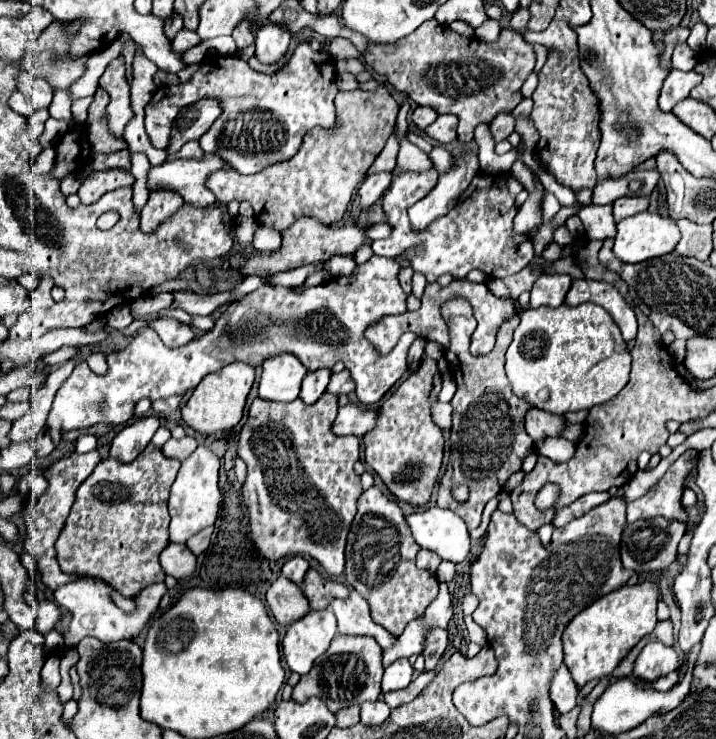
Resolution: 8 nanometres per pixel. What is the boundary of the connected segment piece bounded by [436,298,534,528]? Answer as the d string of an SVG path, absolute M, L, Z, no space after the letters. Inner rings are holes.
M464 298L448 300L442 307L442 315L449 322L452 344L446 350L446 358L460 364L460 376L456 378L458 390L452 398L452 434L450 434L450 460L444 478L438 486L438 506L450 508L456 512L468 528L476 528L482 520L482 510L490 498L502 492L504 482L522 468L522 460L534 452L534 442L524 430L524 416L532 408L522 398L514 396L510 390L510 382L504 372L504 354L508 350L512 332L516 330L520 318L518 314L502 324L498 332L496 346L486 356L472 356L468 352L470 344L470 332L474 326L473 309ZM454 482L466 482L470 488L470 498L466 502L454 502L454 496L450 494L450 486Z

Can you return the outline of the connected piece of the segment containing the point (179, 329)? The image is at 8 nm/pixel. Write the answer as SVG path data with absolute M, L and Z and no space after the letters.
M156 318L150 322L150 326L160 334L162 342L168 348L178 348L194 338L190 326L182 324L180 320L174 320L174 318Z

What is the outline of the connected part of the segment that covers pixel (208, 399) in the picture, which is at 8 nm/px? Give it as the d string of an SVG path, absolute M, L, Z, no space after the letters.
M232 362L218 372L206 374L202 378L202 382L194 388L188 402L184 404L182 420L190 428L194 428L196 432L202 432L202 434L214 434L214 432L234 428L242 418L244 402L246 402L246 396L248 396L252 384L254 384L254 368L246 366L244 362Z

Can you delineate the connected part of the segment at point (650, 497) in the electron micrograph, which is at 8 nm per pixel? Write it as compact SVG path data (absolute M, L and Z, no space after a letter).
M686 450L646 496L628 504L628 522L632 524L640 518L654 518L658 514L668 520L688 522L686 508L682 506L682 492L684 482L694 466L698 466L698 452Z

